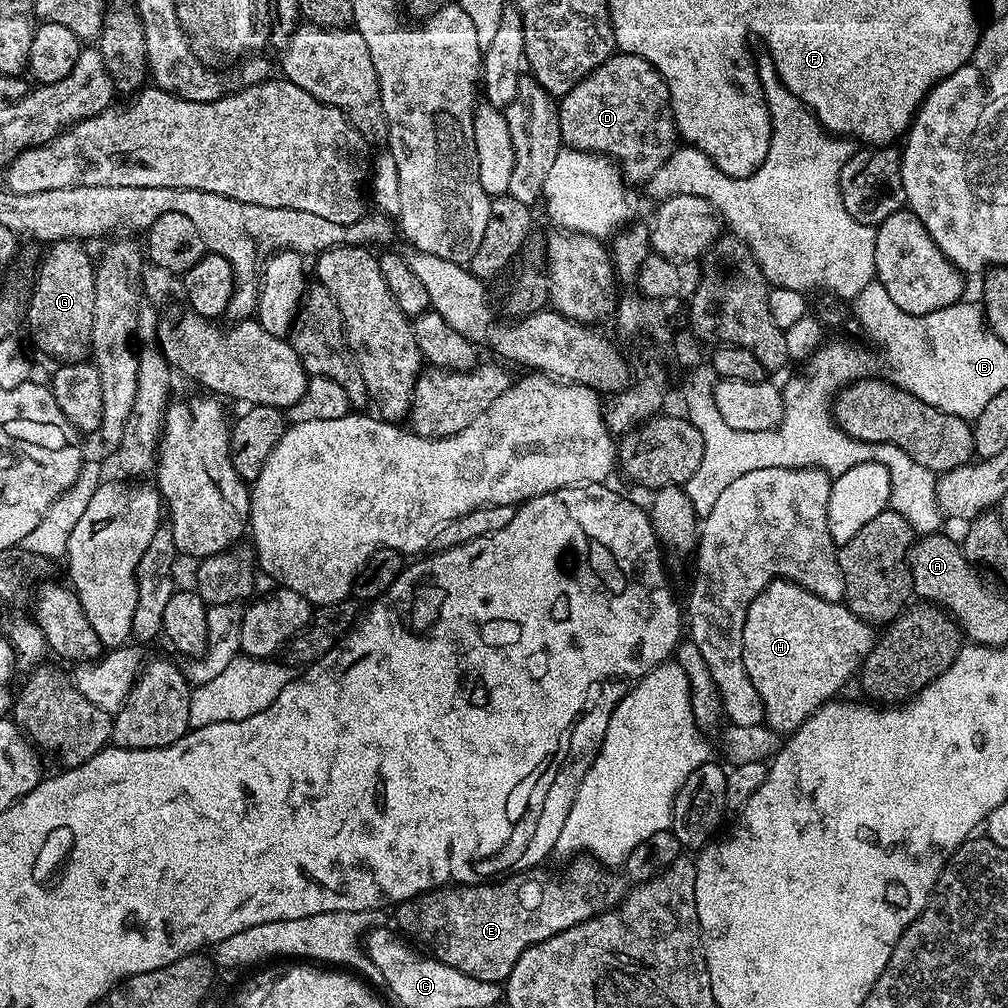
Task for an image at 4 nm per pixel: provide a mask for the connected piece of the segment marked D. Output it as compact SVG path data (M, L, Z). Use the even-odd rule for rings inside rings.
M614 54L612 57L609 58L606 62L602 62L602 66L598 66L592 73L590 73L586 79L582 82L578 82L578 86L574 86L574 90L570 90L565 94L565 96L559 97L558 100L558 107L559 107L559 115L560 115L560 128L561 128L561 138L563 143L567 145L569 148L576 149L578 151L590 152L590 153L597 153L603 157L611 158L619 165L619 169L627 183L632 186L638 186L634 184L643 185L649 178L654 174L654 170L658 170L658 166L662 166L663 164L669 163L673 159L672 151L675 150L676 144L678 145L678 133L676 131L676 123L674 122L674 114L672 113L672 103L670 102L670 94L668 93L668 87L666 86L666 82L661 78L660 71L656 69L650 62L646 62L642 58L638 58L637 56L630 56L627 54Z

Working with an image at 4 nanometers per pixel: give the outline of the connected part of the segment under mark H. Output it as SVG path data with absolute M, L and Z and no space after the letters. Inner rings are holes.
M772 580L769 582L762 590L762 594L758 594L758 598L754 598L754 602L750 602L750 606L746 610L746 622L742 626L742 662L746 666L746 674L750 678L754 690L758 690L758 696L762 698L764 723L774 729L775 732L791 734L802 726L802 722L806 722L806 718L813 716L823 704L839 697L843 693L840 691L847 686L848 679L851 676L853 679L859 673L865 658L868 657L870 650L875 646L878 636L877 633L872 632L875 632L873 625L869 624L867 620L855 616L848 609L847 604L843 602L830 602L826 598L818 598L818 594L798 586L792 580Z

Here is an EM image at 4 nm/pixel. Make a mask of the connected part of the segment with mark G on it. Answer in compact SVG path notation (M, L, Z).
M57 240L47 245L48 253L40 260L32 297L26 300L26 324L40 352L60 364L78 364L89 355L94 330L94 256L78 240Z

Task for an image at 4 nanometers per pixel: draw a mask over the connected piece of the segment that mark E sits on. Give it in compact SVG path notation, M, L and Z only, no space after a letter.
M576 858L569 864L572 865L565 870L561 880L533 874L508 874L495 882L456 882L451 886L433 888L430 892L423 892L420 896L413 896L395 905L395 927L405 937L413 936L417 945L425 944L428 947L425 949L437 960L446 962L446 966L454 966L462 970L462 974L470 974L470 978L500 984L508 979L510 970L514 970L514 962L518 962L520 955L530 946L541 944L562 930L570 930L570 926L593 920L601 912L616 907L617 897L600 896L602 868L597 861Z

